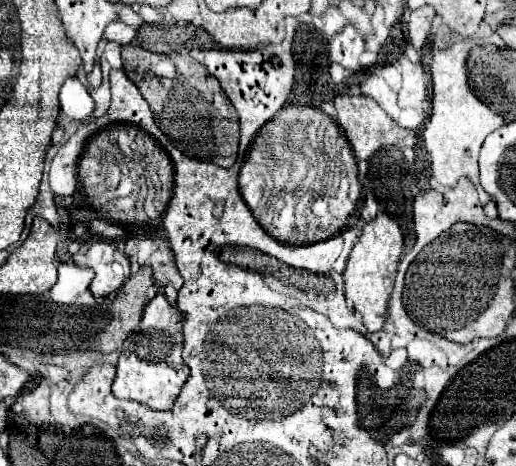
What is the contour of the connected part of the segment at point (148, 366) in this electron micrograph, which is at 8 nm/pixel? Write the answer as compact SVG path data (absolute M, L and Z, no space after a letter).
M157 292L155 298L145 306L139 330L129 336L117 364L117 376L113 382L113 394L121 400L135 400L153 410L169 410L173 398L181 392L189 378L189 366L181 358L183 350L183 318L163 292Z

